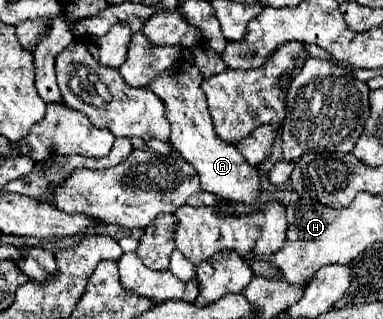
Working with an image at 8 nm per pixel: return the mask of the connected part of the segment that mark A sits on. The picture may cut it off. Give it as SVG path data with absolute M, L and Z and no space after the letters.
M181 59L175 65L171 65L171 69L161 73L159 79L151 81L151 85L147 85L145 89L151 89L165 103L165 117L171 123L169 143L175 151L179 151L179 155L187 163L191 163L197 169L203 189L225 201L255 205L261 193L259 173L255 167L247 163L247 159L235 149L235 145L223 143L215 135L213 119L207 109L203 91L199 87L201 81L203 81L203 75L199 73L199 69L195 69L193 63Z

